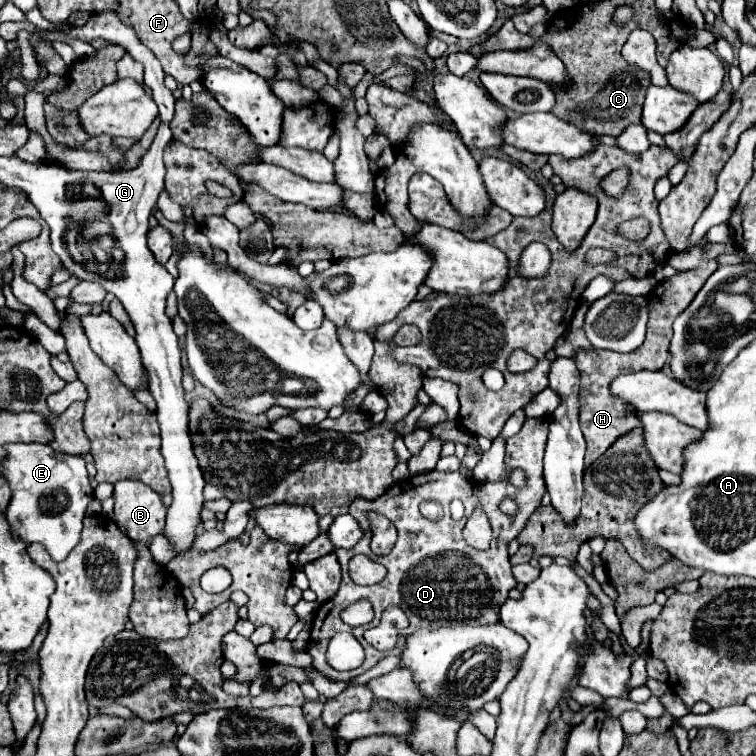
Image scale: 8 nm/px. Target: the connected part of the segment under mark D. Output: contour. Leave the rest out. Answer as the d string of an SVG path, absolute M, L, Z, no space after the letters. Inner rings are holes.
M526 418L522 430L520 430L516 436L508 438L508 448L506 448L506 458L504 458L504 462L506 462L506 468L508 468L508 470L516 470L516 468L524 470L524 474L526 474L526 486L524 486L524 488L516 488L516 486L512 486L512 484L506 482L506 480L488 482L488 484L472 484L472 482L464 480L458 472L450 472L450 474L448 474L448 472L432 470L432 472L418 474L418 476L410 476L408 480L396 482L392 488L388 488L388 490L386 490L380 498L376 498L376 500L358 498L358 500L352 502L350 514L362 524L362 528L364 528L364 526L370 526L370 524L368 524L368 518L366 518L366 512L378 512L378 514L386 516L386 518L396 526L396 530L398 530L398 540L396 540L396 544L394 544L392 552L390 552L388 556L382 556L382 558L372 554L372 550L370 550L370 538L368 538L368 536L364 536L362 542L356 544L356 548L350 548L350 550L338 548L338 550L336 550L338 562L340 562L340 566L342 566L342 584L340 584L338 594L336 594L332 600L320 604L320 608L318 608L316 614L314 614L312 628L310 628L308 654L312 656L312 666L314 666L318 672L322 672L324 676L328 676L328 678L332 678L332 680L342 680L342 682L346 682L346 680L352 680L354 676L358 676L358 674L370 670L380 658L384 658L384 652L378 652L376 648L372 648L372 646L364 640L362 634L364 634L366 626L358 626L358 628L352 628L352 634L358 638L358 642L360 642L360 644L364 646L364 650L366 650L366 660L364 660L364 664L362 664L360 668L356 668L356 670L350 670L350 672L338 672L338 670L332 670L332 668L328 666L328 662L324 662L324 654L326 654L326 648L328 648L328 642L330 642L332 634L334 634L334 632L348 632L348 626L340 620L342 608L346 608L348 602L356 602L356 600L362 600L362 598L370 600L372 606L374 606L374 610L376 610L374 620L368 624L370 628L378 624L382 610L384 610L386 606L390 606L390 604L400 606L400 608L408 614L408 618L410 618L410 628L408 628L408 632L418 630L418 628L442 628L442 626L450 626L450 624L454 624L454 622L458 622L458 620L460 620L460 622L466 622L466 624L478 624L478 626L488 626L488 624L500 622L500 606L506 602L508 592L510 592L512 588L516 588L516 584L518 584L518 582L514 580L512 572L510 572L508 542L514 540L514 538L520 534L520 530L524 528L526 520L528 520L528 518L532 516L532 512L540 506L540 500L542 500L542 496L544 496L544 492L546 492L546 484L544 484L544 476L542 476L542 456L544 456L544 446L546 446L546 436L548 436L548 424L550 424L548 418ZM454 498L460 498L462 504L464 504L464 508L466 508L464 518L458 520L458 522L454 522L452 516L450 516L450 502L452 502ZM504 498L512 498L512 500L516 502L516 506L518 506L516 516L506 516L506 514L500 512L498 506L500 506L500 502L502 502ZM424 500L436 500L436 502L440 502L440 504L444 506L444 516L442 516L442 520L432 522L432 520L426 520L426 518L418 512L418 504L424 502ZM476 506L480 506L480 508L484 510L484 514L486 514L488 520L490 520L492 532L494 532L492 544L490 544L490 548L488 548L486 552L476 550L476 548L472 548L472 546L466 546L466 542L462 540L462 528L464 528L468 516L474 512ZM354 554L368 554L368 556L374 558L376 562L384 564L384 566L388 568L388 576L386 576L380 584L374 584L374 586L358 586L358 584L354 584L352 578L350 578L350 574L348 574L348 560L350 560Z

